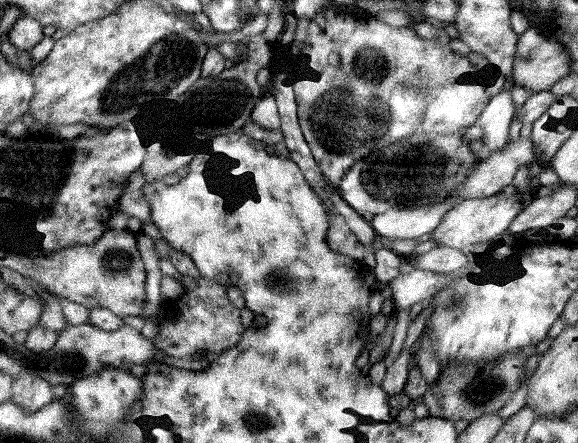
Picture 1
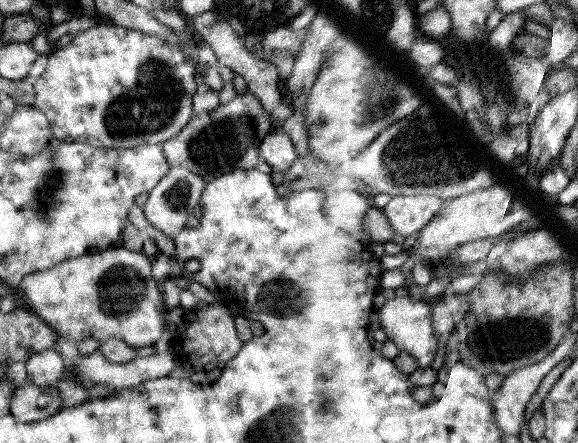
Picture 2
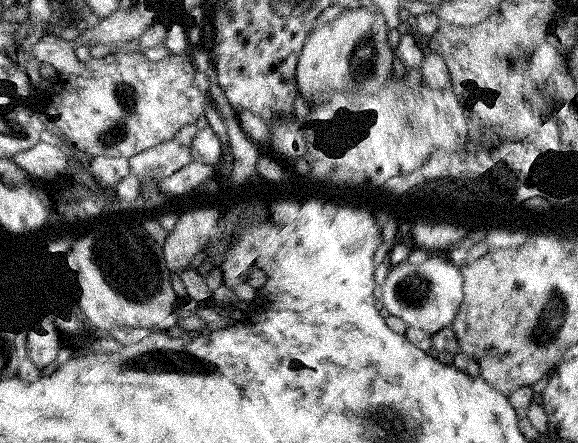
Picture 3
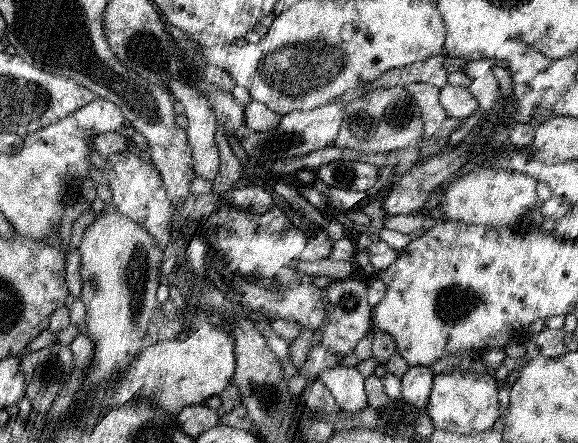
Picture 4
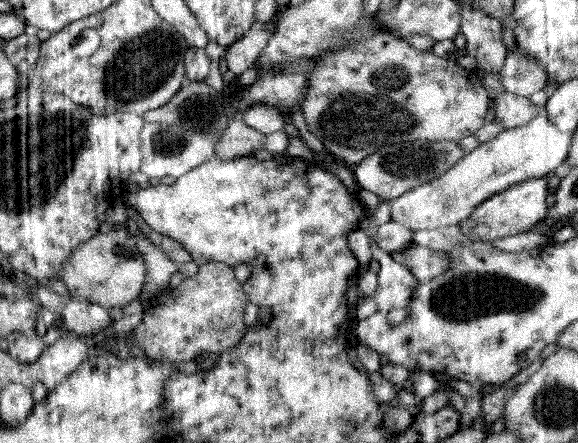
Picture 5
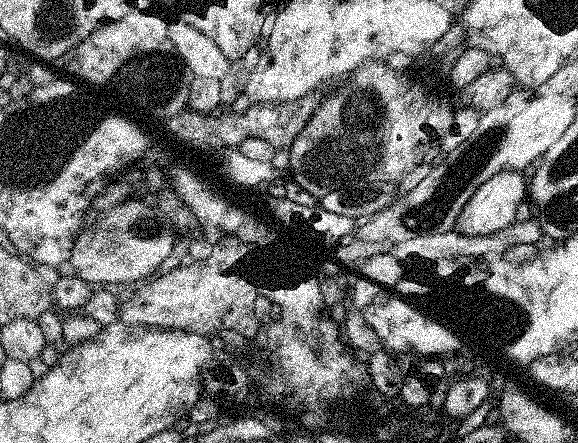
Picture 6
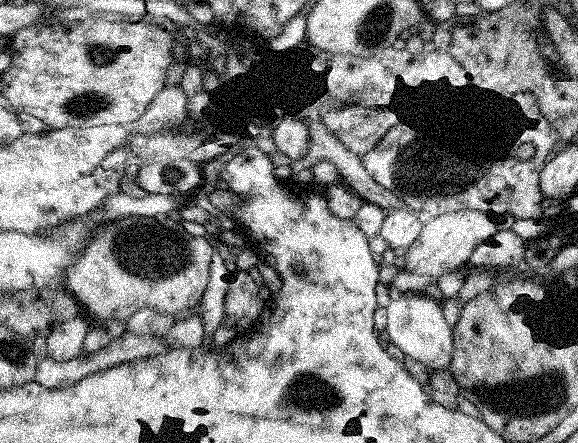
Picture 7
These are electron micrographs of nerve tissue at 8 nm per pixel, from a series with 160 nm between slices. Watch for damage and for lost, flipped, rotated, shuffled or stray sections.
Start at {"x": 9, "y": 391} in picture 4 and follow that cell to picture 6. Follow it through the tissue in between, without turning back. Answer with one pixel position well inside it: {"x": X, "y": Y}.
{"x": 26, "y": 338}

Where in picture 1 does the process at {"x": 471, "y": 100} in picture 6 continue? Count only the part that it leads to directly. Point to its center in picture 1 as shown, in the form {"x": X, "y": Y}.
{"x": 539, "y": 62}

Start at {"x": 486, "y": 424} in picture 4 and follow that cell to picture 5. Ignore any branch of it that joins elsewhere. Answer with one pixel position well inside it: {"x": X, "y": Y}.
{"x": 289, "y": 402}

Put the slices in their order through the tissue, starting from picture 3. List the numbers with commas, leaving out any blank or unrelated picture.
3, 7, 2, 1, 5, 6, 4

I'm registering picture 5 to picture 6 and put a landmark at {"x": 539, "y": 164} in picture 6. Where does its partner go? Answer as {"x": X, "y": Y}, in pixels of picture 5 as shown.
{"x": 575, "y": 166}

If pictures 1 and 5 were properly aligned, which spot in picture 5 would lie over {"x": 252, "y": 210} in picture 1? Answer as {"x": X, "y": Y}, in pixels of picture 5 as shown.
{"x": 254, "y": 213}

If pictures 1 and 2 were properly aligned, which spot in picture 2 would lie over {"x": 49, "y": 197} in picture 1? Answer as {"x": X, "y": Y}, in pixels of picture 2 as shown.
{"x": 64, "y": 208}

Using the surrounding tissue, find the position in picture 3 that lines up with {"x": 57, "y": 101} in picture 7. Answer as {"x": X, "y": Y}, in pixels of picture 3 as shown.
{"x": 87, "y": 129}

